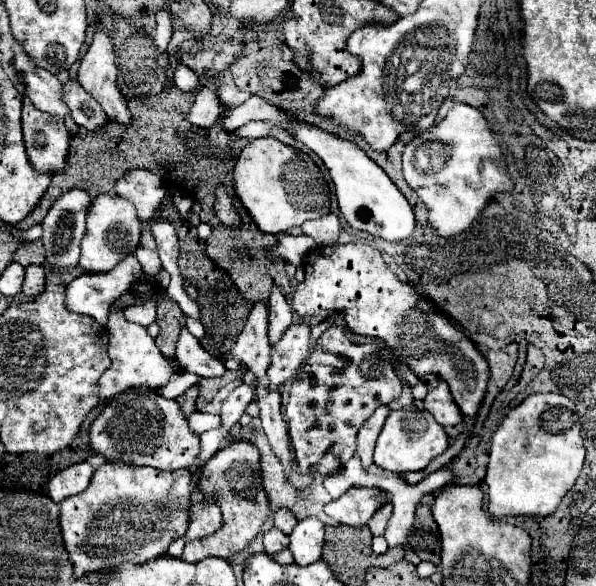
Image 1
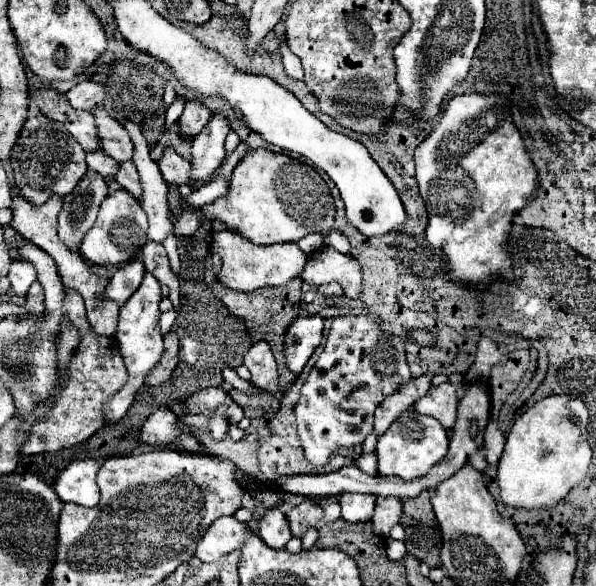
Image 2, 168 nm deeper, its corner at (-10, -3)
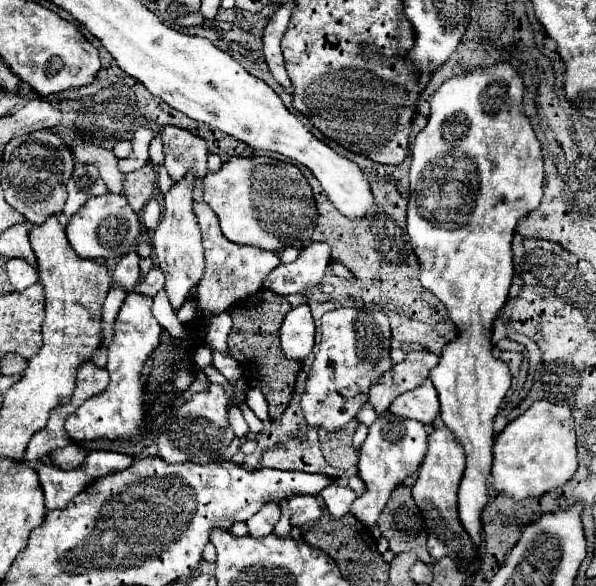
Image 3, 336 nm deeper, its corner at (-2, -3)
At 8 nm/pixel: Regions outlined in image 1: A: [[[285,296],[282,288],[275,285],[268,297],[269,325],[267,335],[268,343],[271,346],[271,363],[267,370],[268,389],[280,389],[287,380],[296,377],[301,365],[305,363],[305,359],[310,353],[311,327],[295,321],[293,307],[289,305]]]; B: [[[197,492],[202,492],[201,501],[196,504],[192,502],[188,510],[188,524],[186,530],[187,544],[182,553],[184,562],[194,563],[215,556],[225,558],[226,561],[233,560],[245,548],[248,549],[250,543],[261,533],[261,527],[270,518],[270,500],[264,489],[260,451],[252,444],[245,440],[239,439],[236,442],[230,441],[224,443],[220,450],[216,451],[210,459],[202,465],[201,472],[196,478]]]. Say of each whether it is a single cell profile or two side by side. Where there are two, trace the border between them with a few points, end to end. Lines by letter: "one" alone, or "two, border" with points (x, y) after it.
A: two, border (294, 320), (285, 330), (283, 336), (271, 347)
B: two, border (201, 501), (211, 502), (219, 510), (221, 523), (214, 531), (187, 541)

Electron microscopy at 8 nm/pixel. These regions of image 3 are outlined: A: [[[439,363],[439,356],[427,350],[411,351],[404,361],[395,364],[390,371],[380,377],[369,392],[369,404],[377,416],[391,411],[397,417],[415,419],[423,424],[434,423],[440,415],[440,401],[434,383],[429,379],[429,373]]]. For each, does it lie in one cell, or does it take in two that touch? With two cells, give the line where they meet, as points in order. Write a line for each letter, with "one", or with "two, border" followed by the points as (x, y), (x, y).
A: two, border (428, 378), (417, 387), (402, 392), (389, 405), (389, 409)

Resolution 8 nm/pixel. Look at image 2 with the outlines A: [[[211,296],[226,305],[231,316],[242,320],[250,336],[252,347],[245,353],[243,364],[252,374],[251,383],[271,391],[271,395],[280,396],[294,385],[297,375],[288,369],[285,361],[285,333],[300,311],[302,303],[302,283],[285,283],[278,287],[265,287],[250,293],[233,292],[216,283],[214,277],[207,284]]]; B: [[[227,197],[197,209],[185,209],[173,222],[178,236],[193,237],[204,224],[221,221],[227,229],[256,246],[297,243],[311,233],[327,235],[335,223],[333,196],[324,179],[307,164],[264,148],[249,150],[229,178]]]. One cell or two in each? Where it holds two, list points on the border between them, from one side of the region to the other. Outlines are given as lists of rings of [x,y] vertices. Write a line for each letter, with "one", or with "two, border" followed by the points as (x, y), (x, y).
A: two, border (252, 344), (264, 341), (269, 346), (278, 374), (277, 391), (280, 394)
B: one

